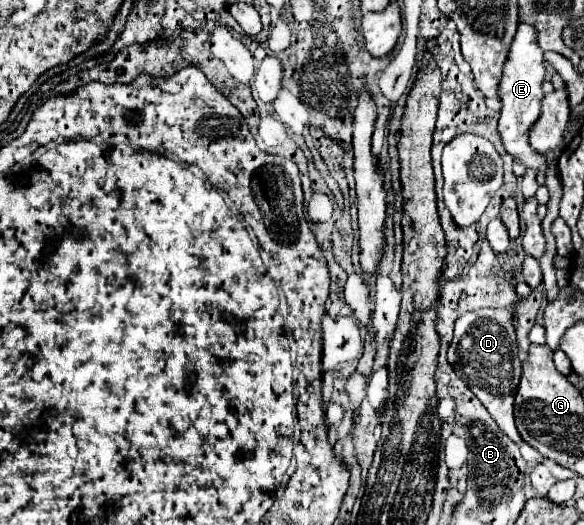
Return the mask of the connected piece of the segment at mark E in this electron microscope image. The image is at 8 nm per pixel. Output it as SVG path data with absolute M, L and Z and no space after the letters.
M519 23L515 39L511 43L507 61L503 65L503 77L499 83L499 99L501 99L501 119L499 119L499 133L503 139L503 145L509 155L517 157L525 169L541 171L547 167L547 161L541 153L537 153L529 145L529 133L531 127L537 123L541 115L541 101L545 97L543 93L543 81L545 81L545 59L543 49L537 43L537 29L529 23Z

